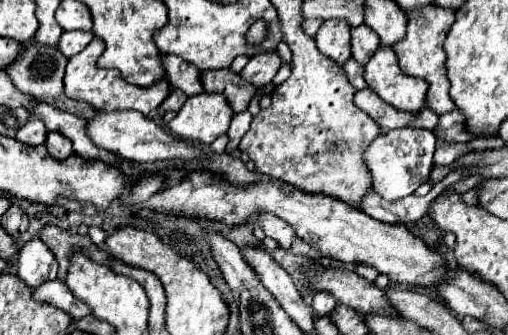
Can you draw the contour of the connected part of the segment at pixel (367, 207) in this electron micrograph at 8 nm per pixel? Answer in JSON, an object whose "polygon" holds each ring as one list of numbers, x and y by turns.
{"polygon":[[458,168,435,184,425,197,419,197,419,195,413,193,413,195,403,197,399,201,387,201,387,199,379,197,375,191,369,191,363,197,361,211,367,213,369,217,373,217,377,221,383,221,383,223,389,223,389,225,415,223,417,219,421,219,427,213,427,205,442,194,446,187,465,178,465,169]]}

